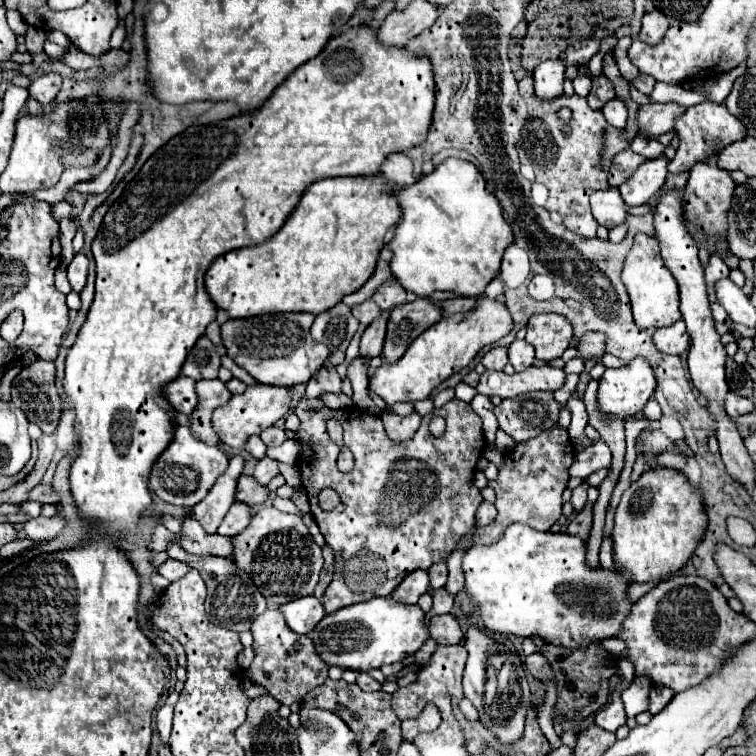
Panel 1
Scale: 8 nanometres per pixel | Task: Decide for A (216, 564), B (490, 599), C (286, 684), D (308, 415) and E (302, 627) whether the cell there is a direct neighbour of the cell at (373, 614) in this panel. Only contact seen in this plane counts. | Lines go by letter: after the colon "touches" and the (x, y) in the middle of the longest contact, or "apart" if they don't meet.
A: apart
B: apart
C: touches (317, 653)
D: touches (358, 603)
E: touches (317, 624)

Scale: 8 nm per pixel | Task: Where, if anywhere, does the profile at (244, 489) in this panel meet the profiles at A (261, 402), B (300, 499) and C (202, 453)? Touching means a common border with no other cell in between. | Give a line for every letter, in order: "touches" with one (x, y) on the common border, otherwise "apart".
A: apart
B: apart
C: apart

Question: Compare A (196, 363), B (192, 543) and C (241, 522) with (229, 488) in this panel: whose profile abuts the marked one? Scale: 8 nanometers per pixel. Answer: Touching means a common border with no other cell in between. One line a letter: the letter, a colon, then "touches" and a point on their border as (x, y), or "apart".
A: apart
B: touches (201, 524)
C: touches (224, 515)

